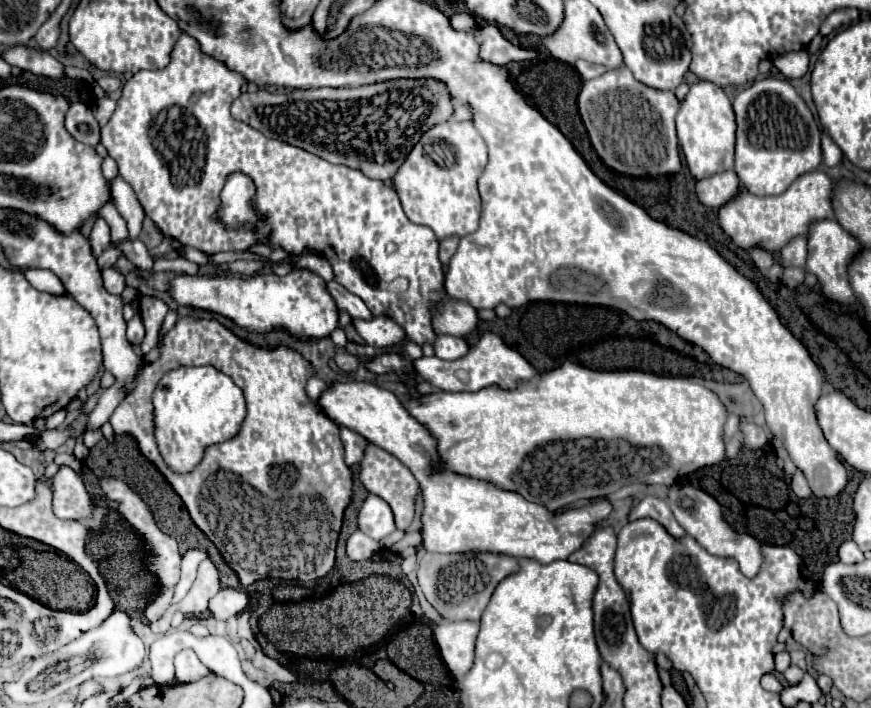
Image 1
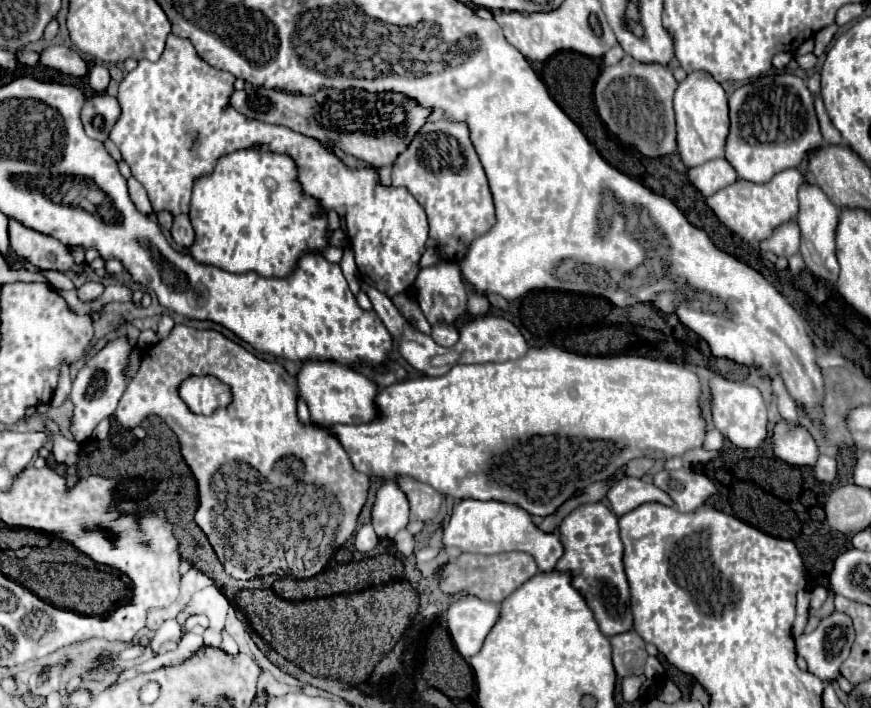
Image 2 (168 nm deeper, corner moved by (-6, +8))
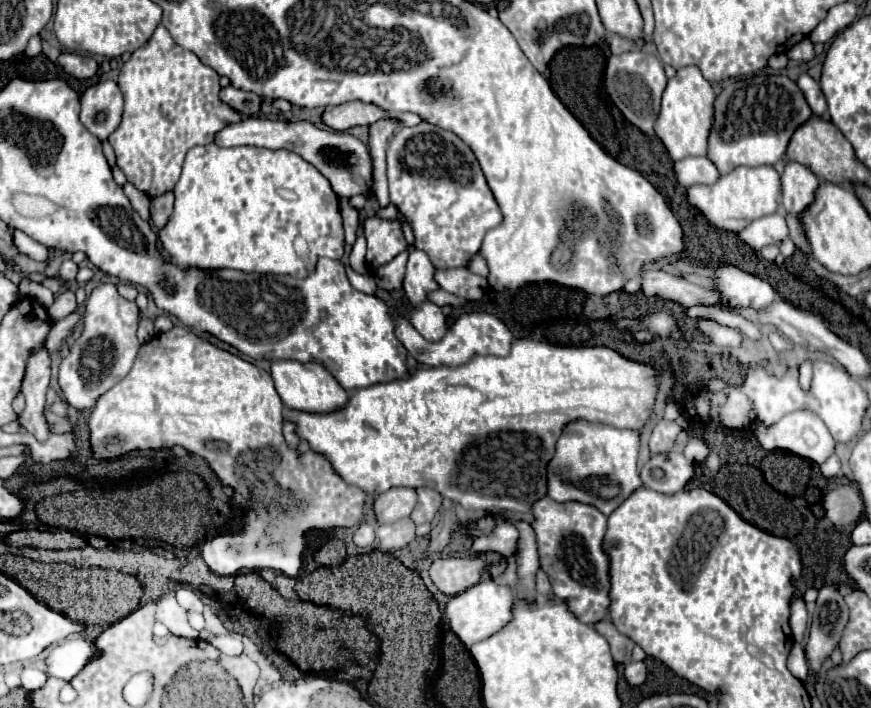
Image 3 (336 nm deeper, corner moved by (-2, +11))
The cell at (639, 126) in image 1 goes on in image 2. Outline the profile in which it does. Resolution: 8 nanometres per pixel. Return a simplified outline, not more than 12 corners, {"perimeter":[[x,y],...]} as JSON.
{"perimeter":[[624,56],[596,80],[606,128],[642,156],[676,152],[672,70]]}

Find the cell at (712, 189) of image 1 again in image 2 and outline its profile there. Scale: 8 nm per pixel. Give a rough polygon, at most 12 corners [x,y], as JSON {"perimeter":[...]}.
{"perimeter":[[724,158],[688,168],[690,182],[704,194],[736,182],[738,174]]}

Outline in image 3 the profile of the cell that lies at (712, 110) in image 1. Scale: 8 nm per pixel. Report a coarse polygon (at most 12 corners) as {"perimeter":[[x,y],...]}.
{"perimeter":[[676,71],[654,131],[672,161],[706,155],[714,91]]}

